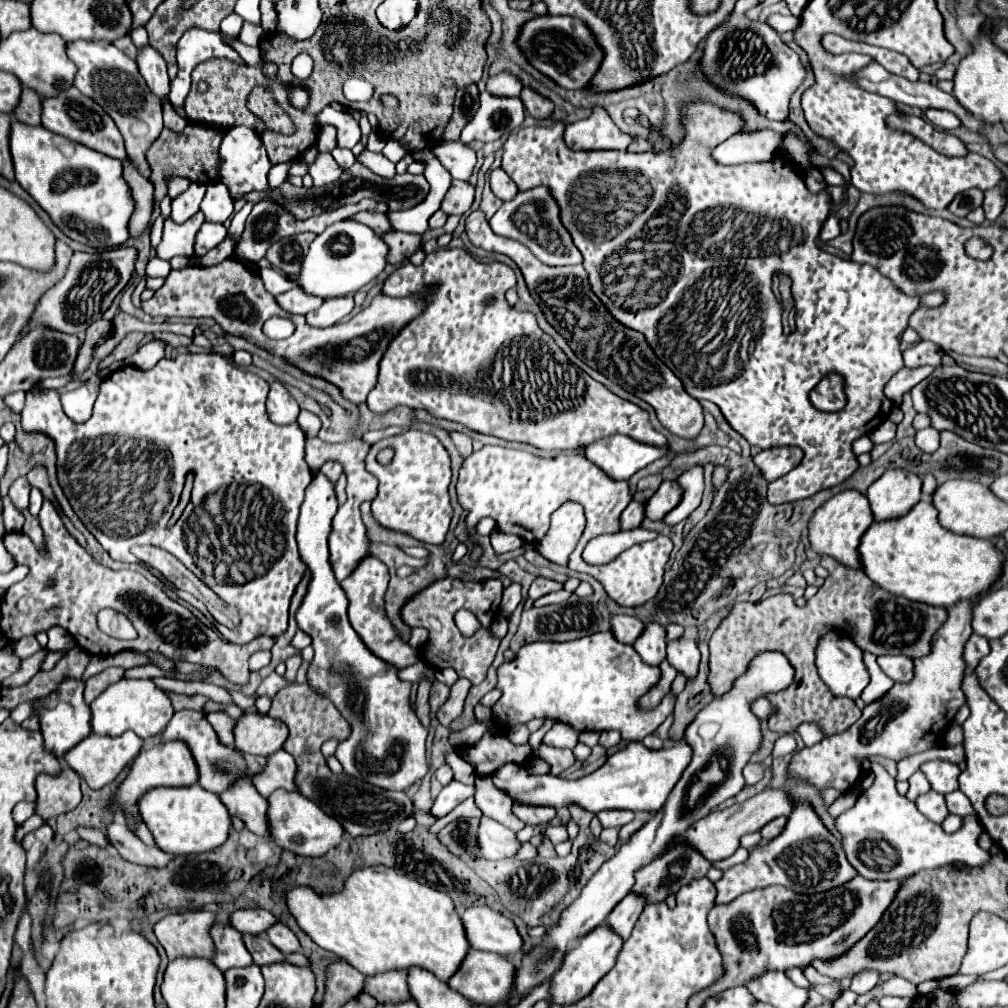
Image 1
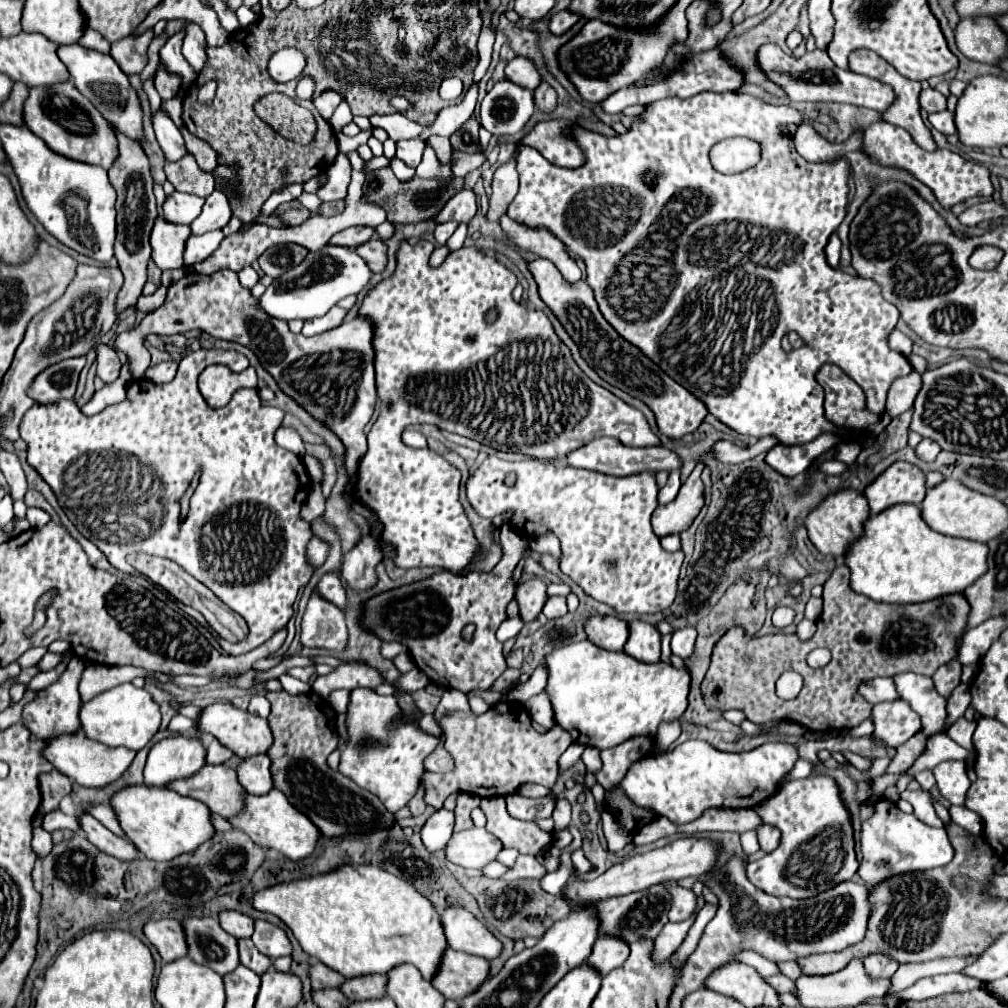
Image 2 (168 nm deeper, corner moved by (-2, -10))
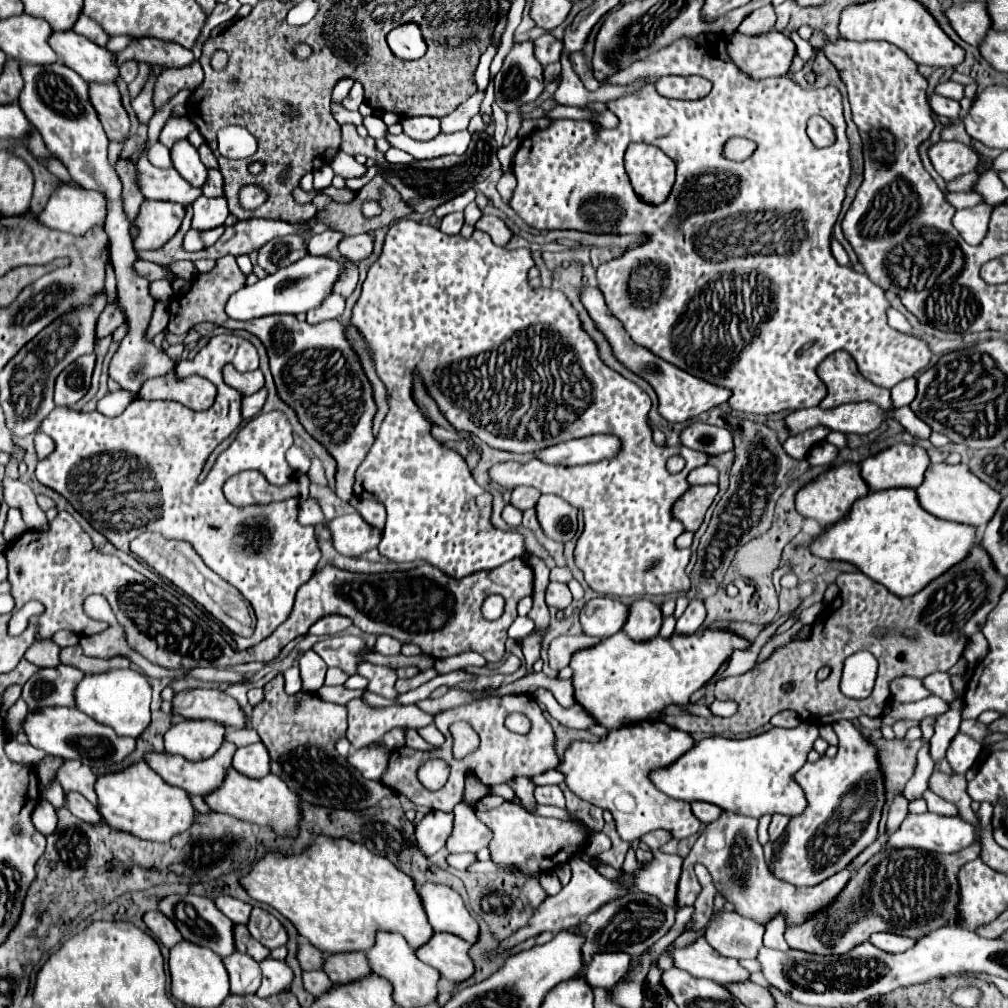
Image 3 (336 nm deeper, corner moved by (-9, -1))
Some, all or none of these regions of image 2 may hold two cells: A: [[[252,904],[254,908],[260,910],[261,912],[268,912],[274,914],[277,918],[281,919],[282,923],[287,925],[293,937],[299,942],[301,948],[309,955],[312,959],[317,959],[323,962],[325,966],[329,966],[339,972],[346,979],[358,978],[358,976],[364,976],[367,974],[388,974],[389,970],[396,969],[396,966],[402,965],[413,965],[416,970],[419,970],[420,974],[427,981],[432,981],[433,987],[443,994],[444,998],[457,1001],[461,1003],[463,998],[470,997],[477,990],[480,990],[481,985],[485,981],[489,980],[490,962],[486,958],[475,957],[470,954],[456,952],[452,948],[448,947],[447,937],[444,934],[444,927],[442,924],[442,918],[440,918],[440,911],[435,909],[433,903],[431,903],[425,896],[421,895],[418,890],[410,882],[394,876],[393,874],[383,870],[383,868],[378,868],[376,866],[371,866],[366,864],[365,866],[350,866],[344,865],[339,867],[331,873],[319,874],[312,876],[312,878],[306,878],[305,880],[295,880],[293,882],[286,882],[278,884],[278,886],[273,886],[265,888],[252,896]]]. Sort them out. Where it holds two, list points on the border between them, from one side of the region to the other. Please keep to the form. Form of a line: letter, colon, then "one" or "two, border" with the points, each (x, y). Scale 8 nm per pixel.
A: two, border (448, 947), (441, 964), (432, 981)

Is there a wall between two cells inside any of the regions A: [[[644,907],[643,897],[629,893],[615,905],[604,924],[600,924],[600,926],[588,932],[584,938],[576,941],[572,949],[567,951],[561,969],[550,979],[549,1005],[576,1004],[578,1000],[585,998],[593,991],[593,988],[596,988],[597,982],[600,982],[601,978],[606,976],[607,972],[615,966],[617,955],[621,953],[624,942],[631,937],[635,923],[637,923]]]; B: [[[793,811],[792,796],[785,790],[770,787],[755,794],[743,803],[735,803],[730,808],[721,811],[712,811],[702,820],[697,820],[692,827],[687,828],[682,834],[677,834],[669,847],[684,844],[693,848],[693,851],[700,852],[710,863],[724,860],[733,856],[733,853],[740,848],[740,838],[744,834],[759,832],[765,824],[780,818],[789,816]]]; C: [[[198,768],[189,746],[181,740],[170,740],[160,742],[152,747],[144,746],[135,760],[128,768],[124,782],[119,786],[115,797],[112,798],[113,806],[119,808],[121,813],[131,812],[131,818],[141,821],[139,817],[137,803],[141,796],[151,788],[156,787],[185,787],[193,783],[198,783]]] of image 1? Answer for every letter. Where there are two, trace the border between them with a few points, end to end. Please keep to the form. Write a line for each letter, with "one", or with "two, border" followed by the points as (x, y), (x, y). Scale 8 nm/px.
A: two, border (604, 924), (610, 927), (621, 938), (623, 943)
B: one
C: one

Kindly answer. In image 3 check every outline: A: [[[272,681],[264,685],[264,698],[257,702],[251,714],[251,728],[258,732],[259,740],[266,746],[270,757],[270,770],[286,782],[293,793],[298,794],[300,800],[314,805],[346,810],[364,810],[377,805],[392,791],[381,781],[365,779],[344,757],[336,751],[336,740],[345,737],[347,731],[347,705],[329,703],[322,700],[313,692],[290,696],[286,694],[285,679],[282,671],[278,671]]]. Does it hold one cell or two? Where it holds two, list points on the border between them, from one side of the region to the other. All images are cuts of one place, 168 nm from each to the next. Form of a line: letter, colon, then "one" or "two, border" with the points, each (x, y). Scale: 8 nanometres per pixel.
A: one

